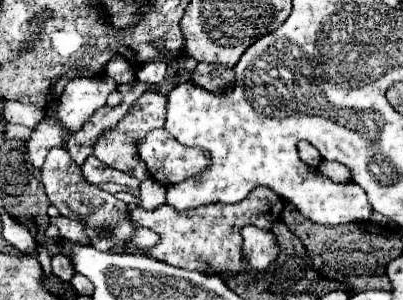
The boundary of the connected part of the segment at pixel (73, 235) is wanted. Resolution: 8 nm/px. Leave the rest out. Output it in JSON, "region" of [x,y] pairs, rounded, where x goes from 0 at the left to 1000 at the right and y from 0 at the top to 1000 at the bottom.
{"region":[[[139,720],[139,727],[124,727],[124,747],[144,753],[149,767],[149,787],[174,800],[174,807],[194,807],[194,813],[223,813],[218,787],[208,780],[208,753],[199,740],[184,740],[174,727],[159,727],[159,720]]]}

